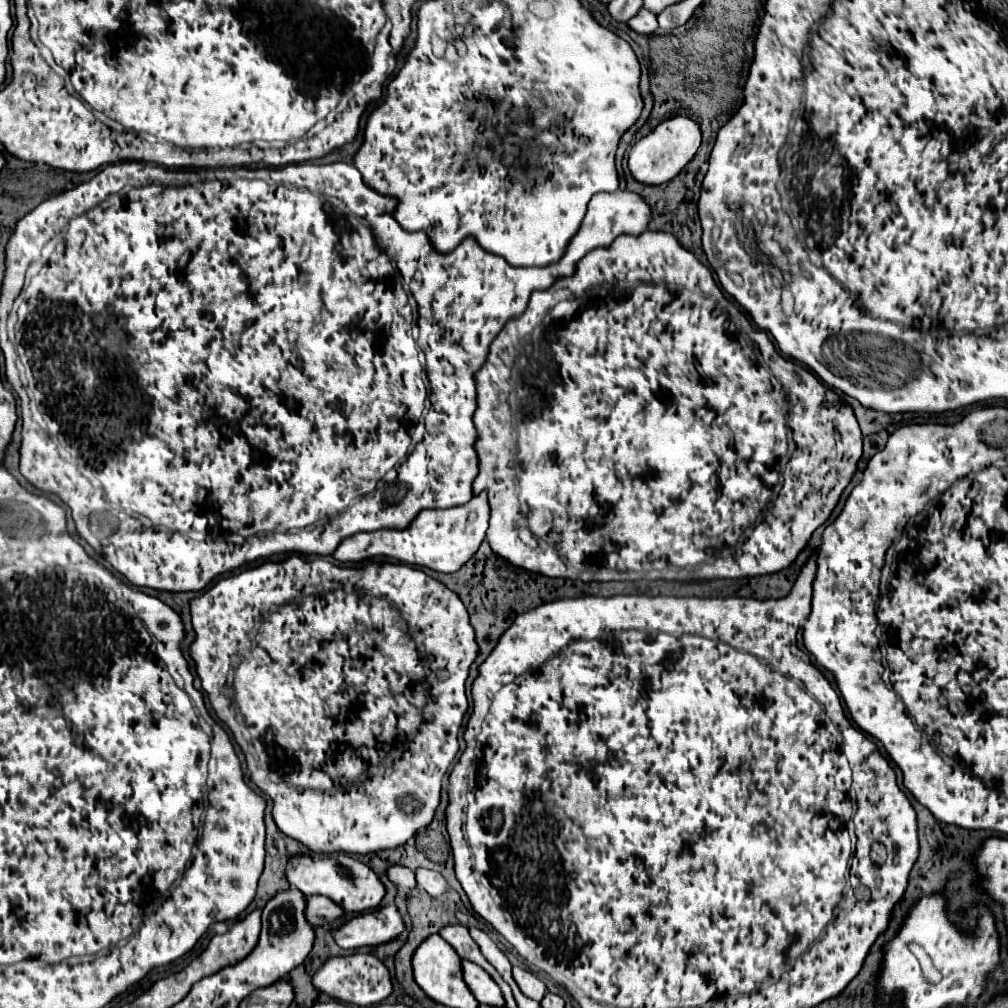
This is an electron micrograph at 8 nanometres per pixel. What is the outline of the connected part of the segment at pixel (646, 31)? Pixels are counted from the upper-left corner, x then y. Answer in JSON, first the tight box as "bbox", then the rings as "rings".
{"bbox":[628,9,658,35],"rings":[[[640,9],[640,13],[636,17],[632,17],[628,21],[628,27],[640,35],[650,35],[658,29],[656,25],[656,15],[654,13],[648,13],[646,9]]]}

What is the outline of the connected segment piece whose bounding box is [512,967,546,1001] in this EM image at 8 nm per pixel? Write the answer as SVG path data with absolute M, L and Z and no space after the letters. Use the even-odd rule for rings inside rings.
M512 967L512 977L526 997L532 997L534 1001L540 1001L540 997L544 997L546 985L540 979L536 979L530 971L522 967Z

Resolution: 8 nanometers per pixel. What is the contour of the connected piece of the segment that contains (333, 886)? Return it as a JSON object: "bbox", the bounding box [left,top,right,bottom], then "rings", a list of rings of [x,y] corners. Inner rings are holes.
{"bbox":[284,853,386,913],"rings":[[[338,853],[334,857],[332,855],[294,855],[294,857],[290,857],[284,873],[286,873],[288,883],[292,887],[300,889],[300,893],[324,895],[324,897],[332,899],[336,905],[340,905],[346,913],[372,911],[380,905],[380,901],[386,893],[378,875],[368,865],[364,865],[362,861],[358,861],[350,855],[344,855],[344,853]],[[340,867],[348,867],[352,871],[352,877],[348,879],[348,877],[340,875]]]}

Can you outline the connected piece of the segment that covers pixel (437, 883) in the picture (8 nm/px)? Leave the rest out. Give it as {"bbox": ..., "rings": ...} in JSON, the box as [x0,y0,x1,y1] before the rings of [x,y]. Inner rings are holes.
{"bbox":[414,867,448,897],"rings":[[[418,867],[418,869],[414,869],[414,873],[416,873],[418,887],[422,887],[432,897],[442,895],[446,891],[446,887],[448,887],[446,881],[444,881],[444,877],[438,871],[430,871],[430,869]]]}

